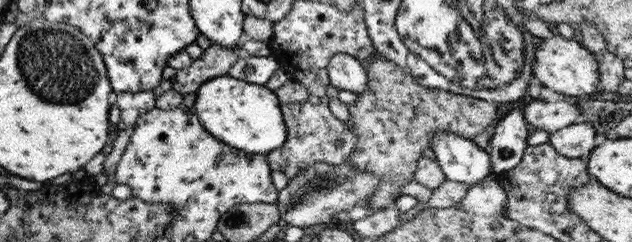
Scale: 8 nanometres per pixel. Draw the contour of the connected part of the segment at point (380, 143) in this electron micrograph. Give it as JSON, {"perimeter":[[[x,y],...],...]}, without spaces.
{"perimeter":[[[374,55],[363,62],[364,72],[367,74],[367,86],[365,91],[356,94],[357,101],[350,107],[346,105],[350,120],[347,127],[355,134],[356,144],[347,158],[349,165],[357,169],[368,170],[379,178],[379,186],[372,196],[369,196],[360,206],[375,208],[377,210],[394,205],[395,199],[400,196],[399,190],[408,181],[413,179],[413,172],[417,160],[422,156],[422,150],[429,147],[429,142],[436,131],[448,131],[458,136],[472,139],[481,133],[488,124],[496,122],[496,104],[490,101],[470,98],[461,94],[454,94],[439,88],[426,88],[415,83],[415,78],[406,75],[400,67],[394,63]]]}

